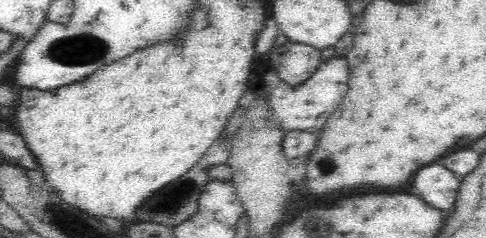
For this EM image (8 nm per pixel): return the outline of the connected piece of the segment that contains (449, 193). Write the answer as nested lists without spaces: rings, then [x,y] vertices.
[[[432,164],[416,172],[412,188],[422,196],[422,200],[432,204],[434,208],[448,210],[454,208],[460,178],[456,178],[454,172],[450,172],[446,166]]]

